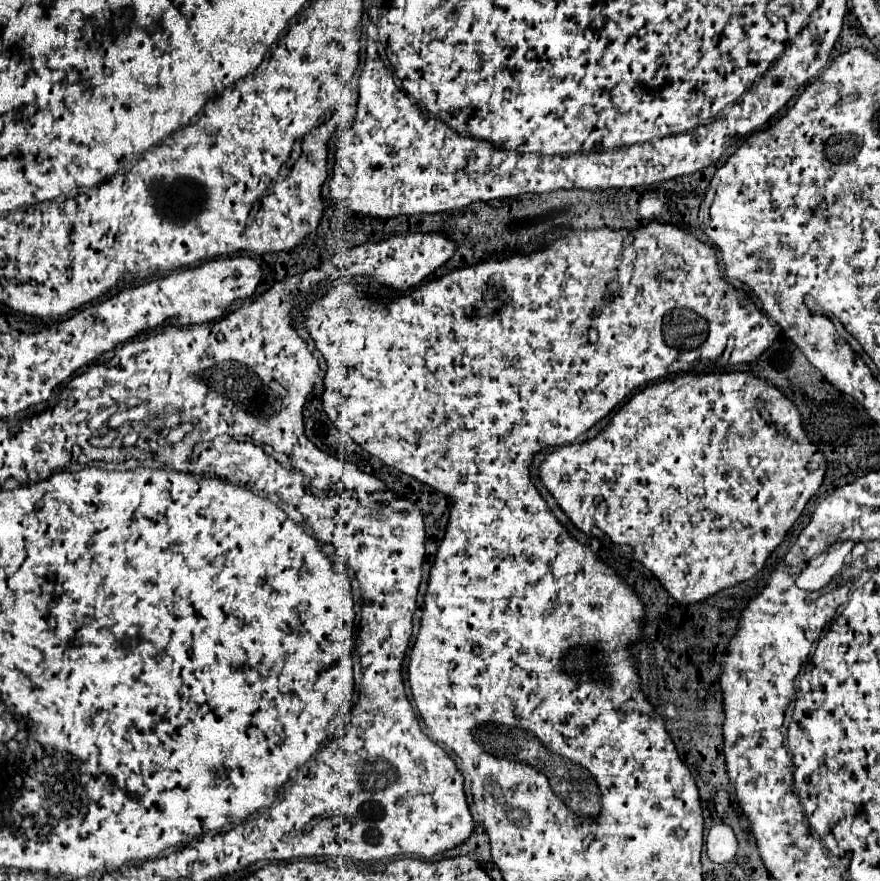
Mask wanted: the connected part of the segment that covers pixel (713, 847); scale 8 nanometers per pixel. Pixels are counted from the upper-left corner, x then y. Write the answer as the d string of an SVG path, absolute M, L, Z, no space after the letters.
M716 824L708 830L706 836L706 852L708 858L716 864L726 864L736 856L738 850L738 840L732 832L730 826L726 824Z

